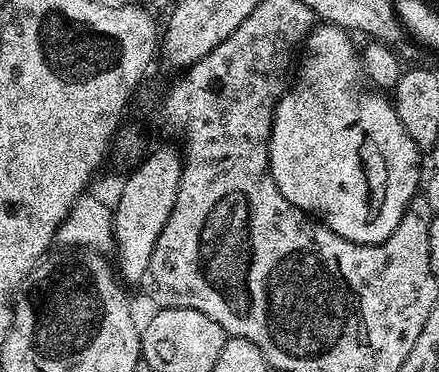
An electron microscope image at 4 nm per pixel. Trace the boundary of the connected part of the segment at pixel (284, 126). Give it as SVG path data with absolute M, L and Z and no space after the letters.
M330 24L316 25L315 29L307 35L305 45L301 50L303 63L299 66L299 75L296 78L294 75L289 89L280 98L277 108L271 115L271 139L267 153L267 167L271 169L275 187L281 192L281 196L285 196L285 200L289 200L289 204L314 216L318 221L324 222L330 230L337 232L337 236L341 236L345 240L357 244L381 244L381 240L389 240L389 236L393 236L397 224L401 224L401 220L405 216L405 208L409 208L409 204L414 200L416 194L420 193L419 154L421 154L421 150L411 139L409 132L405 132L405 124L401 124L392 99L384 96L365 81L361 54L357 46L355 50L351 38L352 35L348 31Z

